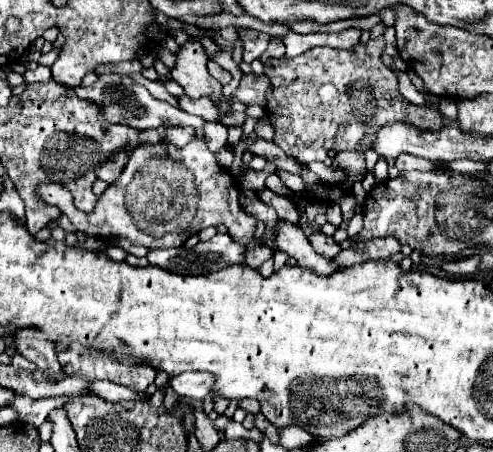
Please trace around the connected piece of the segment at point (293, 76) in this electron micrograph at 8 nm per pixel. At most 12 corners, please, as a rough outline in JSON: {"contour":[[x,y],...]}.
{"contour":[[353,49],[269,59],[275,143],[301,163],[365,151],[379,127],[439,131]]}

